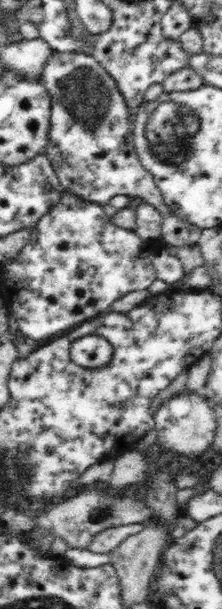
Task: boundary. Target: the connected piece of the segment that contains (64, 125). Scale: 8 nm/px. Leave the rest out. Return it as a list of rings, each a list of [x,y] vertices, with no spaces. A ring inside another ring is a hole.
[[[51,48],[41,80],[52,100],[49,146],[45,154],[58,175],[61,187],[87,202],[102,205],[116,195],[137,197],[137,201],[150,203],[161,212],[162,243],[173,246],[195,244],[187,222],[180,221],[163,202],[153,176],[141,165],[129,123],[131,108],[108,71],[92,55]]]

